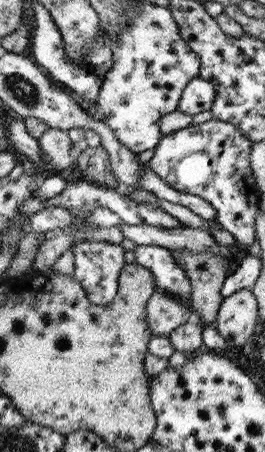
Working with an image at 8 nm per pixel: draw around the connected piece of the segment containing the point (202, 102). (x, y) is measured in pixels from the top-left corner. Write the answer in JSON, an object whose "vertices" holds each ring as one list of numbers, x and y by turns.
{"vertices":[[198,76,193,78,182,91,177,110,190,117,203,111,210,111,214,97,213,84]]}

